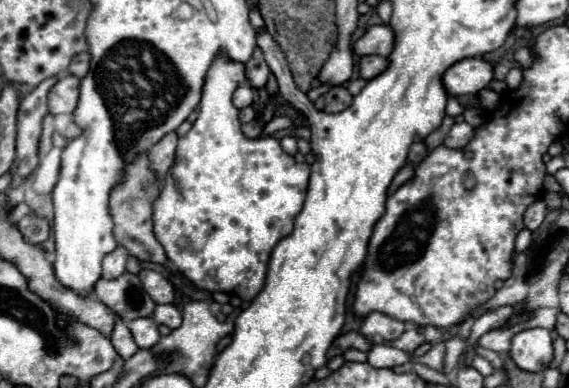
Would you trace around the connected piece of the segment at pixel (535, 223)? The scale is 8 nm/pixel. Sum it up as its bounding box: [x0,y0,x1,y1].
[524,200,546,230]

